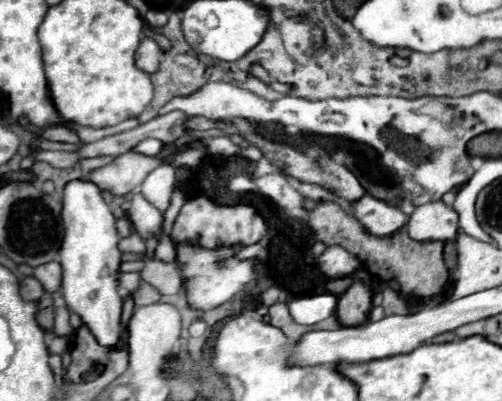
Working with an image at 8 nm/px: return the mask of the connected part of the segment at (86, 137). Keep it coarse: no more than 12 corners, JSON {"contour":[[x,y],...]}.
{"contour":[[70,123],[82,143],[92,143],[108,135],[116,135],[116,127],[92,129]]}

